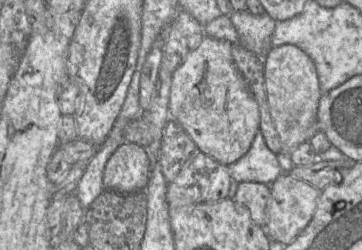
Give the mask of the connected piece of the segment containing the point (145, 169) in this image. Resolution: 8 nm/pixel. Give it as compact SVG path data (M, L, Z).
M124 142L105 165L104 187L119 193L144 192L151 168L152 164L142 146Z

